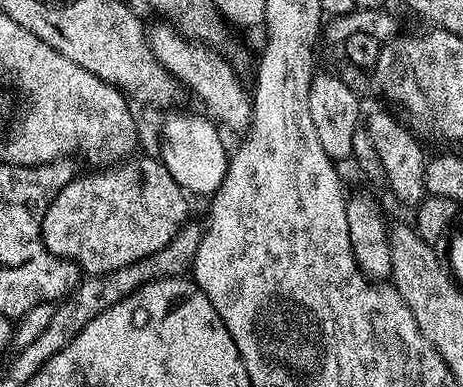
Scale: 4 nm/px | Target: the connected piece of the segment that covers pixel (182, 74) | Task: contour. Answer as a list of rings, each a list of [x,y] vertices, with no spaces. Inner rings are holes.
[[[161,19],[156,22],[158,25],[150,24],[147,29],[149,46],[159,64],[168,70],[182,86],[189,88],[197,95],[198,99],[205,104],[204,112],[222,130],[230,129],[238,135],[248,130],[249,124],[253,121],[253,98],[248,88],[241,86],[241,81],[233,71],[230,60],[210,49],[208,45],[202,45],[199,41],[190,41],[178,31],[174,25]]]

